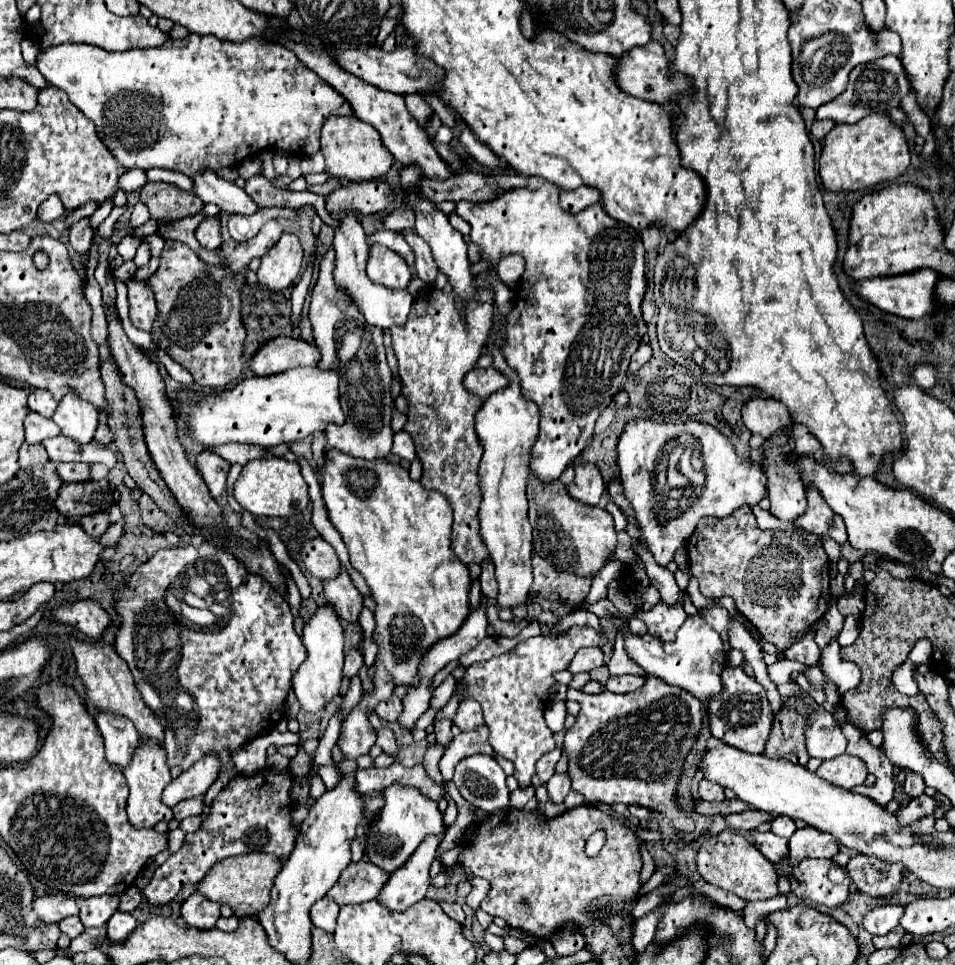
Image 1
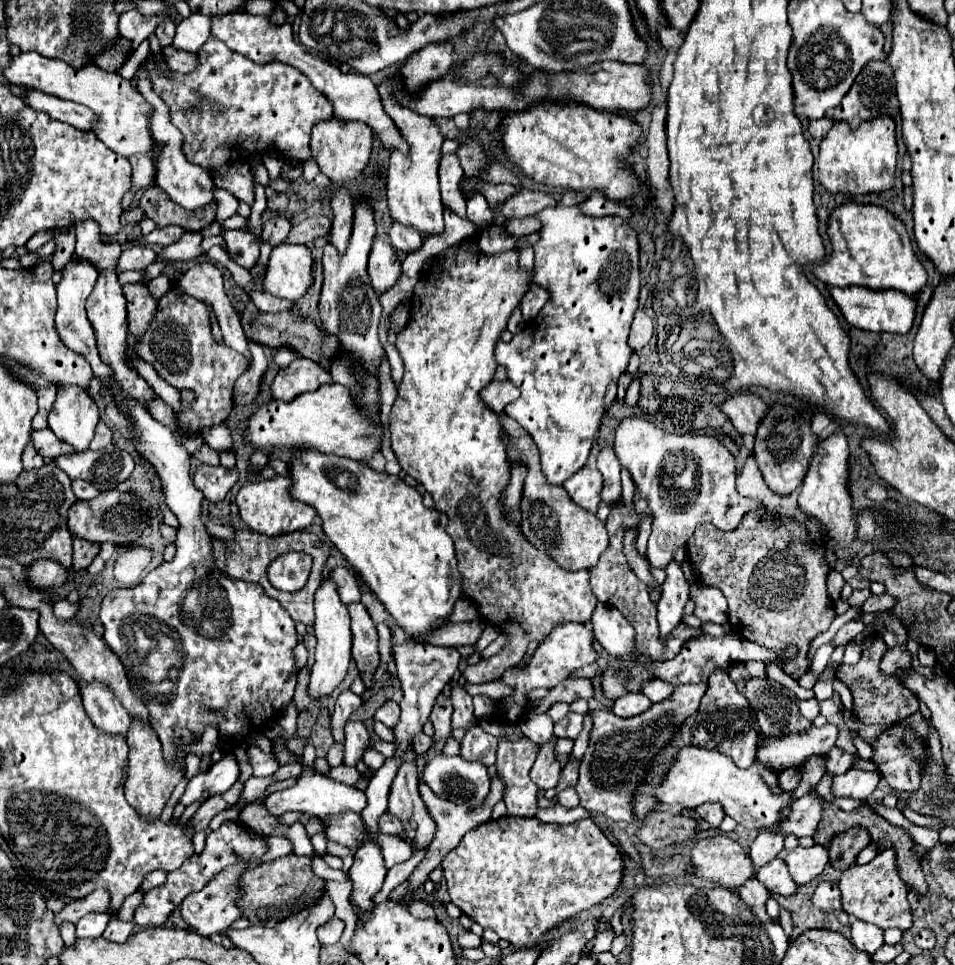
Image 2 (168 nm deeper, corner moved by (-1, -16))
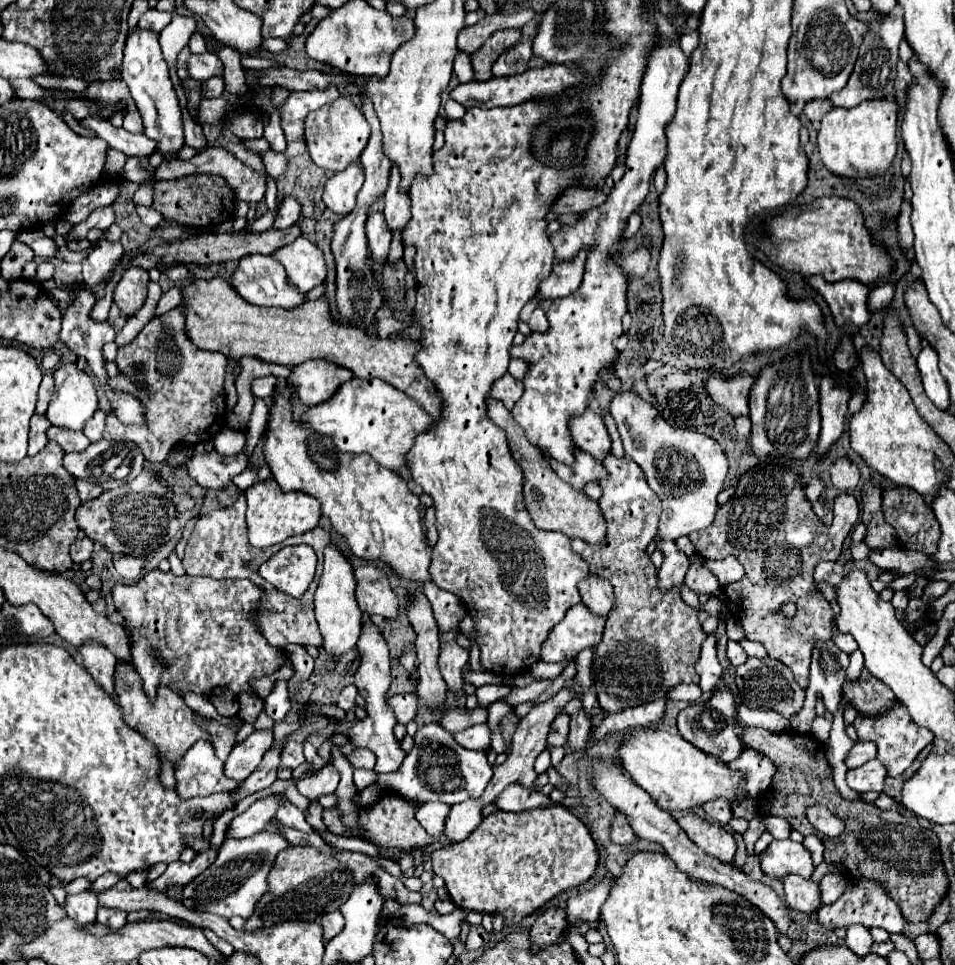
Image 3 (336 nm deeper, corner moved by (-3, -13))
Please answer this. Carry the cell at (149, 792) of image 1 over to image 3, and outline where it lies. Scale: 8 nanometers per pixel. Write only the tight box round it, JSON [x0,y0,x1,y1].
[115,661,207,763]

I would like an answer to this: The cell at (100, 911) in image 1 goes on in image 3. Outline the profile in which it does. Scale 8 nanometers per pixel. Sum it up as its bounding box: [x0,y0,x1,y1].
[65,891,99,925]

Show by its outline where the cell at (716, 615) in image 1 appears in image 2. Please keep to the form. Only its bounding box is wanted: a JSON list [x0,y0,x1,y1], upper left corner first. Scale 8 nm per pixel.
[691,582,727,624]

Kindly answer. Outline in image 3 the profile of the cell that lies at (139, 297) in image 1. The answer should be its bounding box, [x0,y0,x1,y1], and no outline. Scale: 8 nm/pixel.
[113,267,149,317]

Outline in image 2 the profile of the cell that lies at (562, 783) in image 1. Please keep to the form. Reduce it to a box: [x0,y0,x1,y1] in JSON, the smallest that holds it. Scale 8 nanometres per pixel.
[555,760,579,792]

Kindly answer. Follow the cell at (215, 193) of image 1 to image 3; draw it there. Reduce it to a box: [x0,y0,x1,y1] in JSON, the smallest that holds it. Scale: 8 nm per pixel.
[121,27,185,159]

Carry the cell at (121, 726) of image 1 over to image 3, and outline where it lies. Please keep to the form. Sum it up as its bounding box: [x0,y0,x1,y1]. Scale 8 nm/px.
[79,641,115,697]

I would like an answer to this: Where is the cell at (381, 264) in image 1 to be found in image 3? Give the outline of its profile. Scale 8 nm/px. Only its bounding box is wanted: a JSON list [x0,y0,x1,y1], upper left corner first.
[367,213,391,265]

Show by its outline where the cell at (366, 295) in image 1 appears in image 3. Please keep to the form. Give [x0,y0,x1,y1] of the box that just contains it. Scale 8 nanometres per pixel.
[323,161,363,215]

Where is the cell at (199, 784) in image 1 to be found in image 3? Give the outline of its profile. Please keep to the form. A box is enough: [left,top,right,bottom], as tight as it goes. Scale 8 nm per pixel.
[225,729,273,781]

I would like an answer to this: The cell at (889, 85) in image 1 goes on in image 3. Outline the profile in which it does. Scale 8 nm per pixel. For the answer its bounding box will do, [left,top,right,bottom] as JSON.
[829,5,903,107]

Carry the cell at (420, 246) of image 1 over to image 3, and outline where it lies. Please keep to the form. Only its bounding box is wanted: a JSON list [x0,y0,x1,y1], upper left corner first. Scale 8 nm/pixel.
[383,165,411,229]

